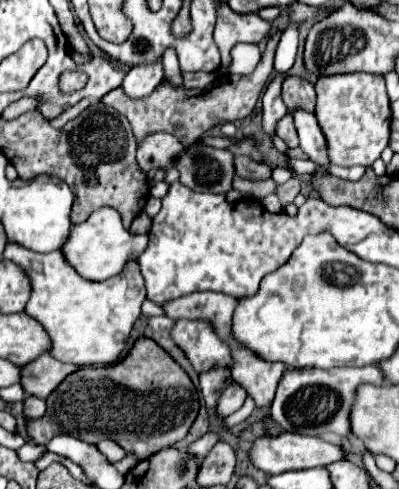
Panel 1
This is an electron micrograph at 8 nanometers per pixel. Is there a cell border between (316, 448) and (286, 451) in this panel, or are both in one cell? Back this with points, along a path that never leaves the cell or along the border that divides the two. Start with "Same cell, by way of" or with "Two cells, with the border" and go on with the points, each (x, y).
Same cell, by way of (301, 449)

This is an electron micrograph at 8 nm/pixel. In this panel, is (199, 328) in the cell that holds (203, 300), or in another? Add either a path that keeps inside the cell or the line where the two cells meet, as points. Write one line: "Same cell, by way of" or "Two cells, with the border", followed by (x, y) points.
Two cells, with the border (175, 322), (181, 318), (188, 318), (193, 320), (208, 318), (215, 325), (215, 330), (219, 333), (219, 336), (230, 343)

